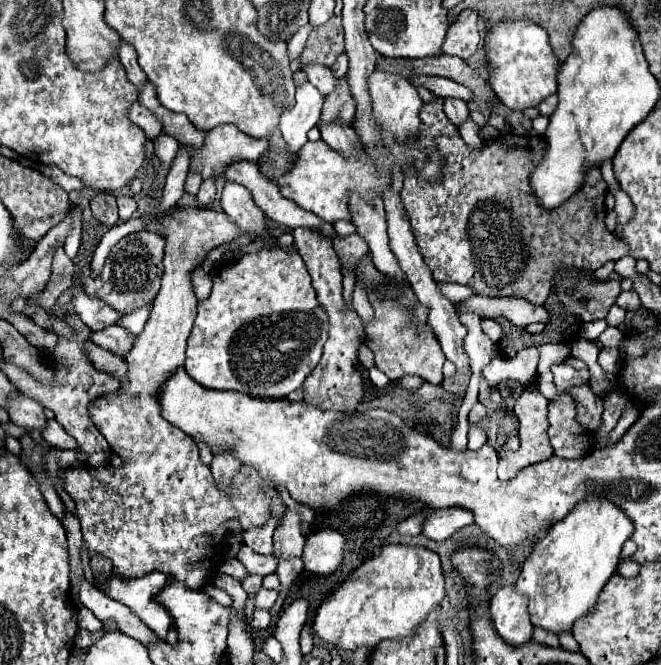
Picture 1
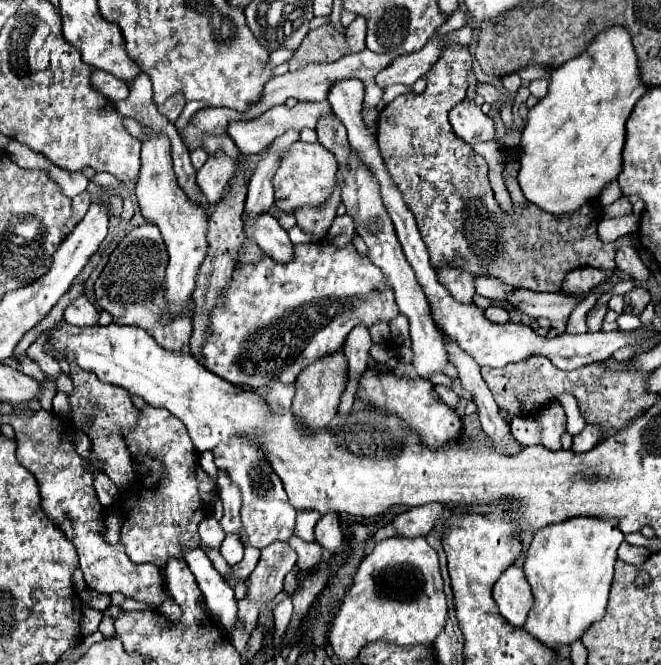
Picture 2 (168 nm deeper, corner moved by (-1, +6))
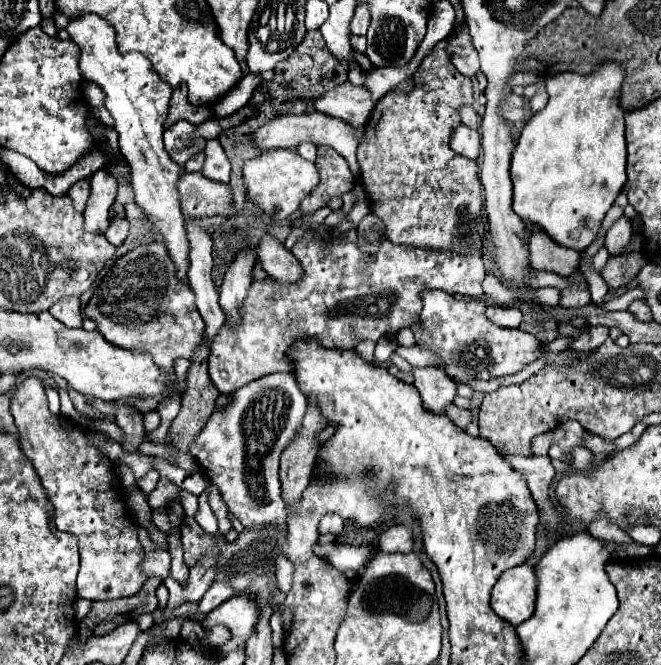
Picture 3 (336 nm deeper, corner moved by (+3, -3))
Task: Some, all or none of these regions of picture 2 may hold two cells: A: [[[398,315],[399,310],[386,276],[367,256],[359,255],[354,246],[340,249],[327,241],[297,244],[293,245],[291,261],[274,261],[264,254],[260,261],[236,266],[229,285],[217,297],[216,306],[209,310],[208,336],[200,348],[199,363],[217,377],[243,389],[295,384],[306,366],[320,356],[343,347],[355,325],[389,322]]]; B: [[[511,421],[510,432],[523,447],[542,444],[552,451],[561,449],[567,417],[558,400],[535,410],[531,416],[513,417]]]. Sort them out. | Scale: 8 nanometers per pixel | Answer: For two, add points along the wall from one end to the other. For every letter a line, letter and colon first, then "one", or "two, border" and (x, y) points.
A: one
B: two, border (531, 416), (540, 427), (541, 443)

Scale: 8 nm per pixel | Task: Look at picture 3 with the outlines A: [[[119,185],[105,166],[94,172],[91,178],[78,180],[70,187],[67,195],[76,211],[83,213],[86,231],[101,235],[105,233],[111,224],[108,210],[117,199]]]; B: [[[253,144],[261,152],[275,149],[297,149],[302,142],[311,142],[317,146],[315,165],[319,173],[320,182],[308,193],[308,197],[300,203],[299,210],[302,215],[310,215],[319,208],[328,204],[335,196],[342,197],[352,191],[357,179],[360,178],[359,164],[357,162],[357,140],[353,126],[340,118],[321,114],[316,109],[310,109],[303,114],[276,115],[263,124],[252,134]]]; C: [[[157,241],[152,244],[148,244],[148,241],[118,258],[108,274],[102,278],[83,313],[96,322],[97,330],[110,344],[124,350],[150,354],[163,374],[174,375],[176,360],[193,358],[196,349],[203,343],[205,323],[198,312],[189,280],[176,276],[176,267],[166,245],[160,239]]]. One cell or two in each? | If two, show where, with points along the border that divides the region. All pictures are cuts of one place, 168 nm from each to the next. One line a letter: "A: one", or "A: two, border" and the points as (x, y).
A: two, border (89, 179), (90, 187), (83, 212)
B: two, border (317, 147), (319, 145), (331, 146), (347, 162), (350, 171), (356, 179)
C: one

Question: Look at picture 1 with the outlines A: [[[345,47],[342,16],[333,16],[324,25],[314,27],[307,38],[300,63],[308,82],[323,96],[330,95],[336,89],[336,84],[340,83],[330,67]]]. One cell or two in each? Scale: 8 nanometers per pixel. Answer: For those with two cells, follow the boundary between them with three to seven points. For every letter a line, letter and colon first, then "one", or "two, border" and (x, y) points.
A: two, border (302, 67), (307, 63), (314, 62), (329, 68)

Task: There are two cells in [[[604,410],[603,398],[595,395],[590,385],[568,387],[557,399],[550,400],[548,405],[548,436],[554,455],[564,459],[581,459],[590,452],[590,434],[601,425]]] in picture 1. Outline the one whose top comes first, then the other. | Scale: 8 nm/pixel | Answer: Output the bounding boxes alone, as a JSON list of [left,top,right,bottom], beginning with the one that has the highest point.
[[566,384,604,432],[548,392,590,459]]

